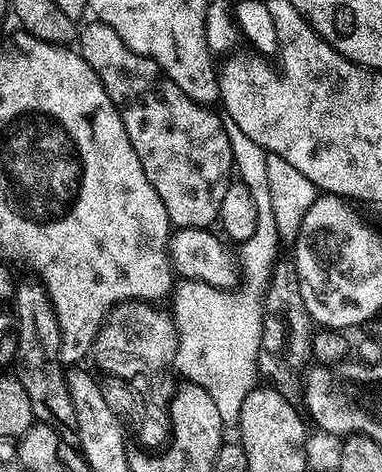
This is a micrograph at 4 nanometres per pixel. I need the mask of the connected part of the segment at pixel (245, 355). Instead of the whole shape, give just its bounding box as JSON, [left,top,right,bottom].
[172,116,280,426]

